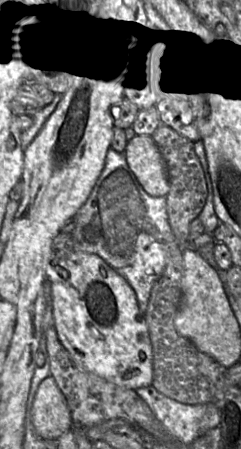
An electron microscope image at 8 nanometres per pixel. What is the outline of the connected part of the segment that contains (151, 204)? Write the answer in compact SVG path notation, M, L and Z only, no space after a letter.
M110 147L103 171L75 218L74 251L98 255L126 279L144 316L151 290L166 267L168 245L176 240L168 220L166 198L147 194L130 169L125 152Z

